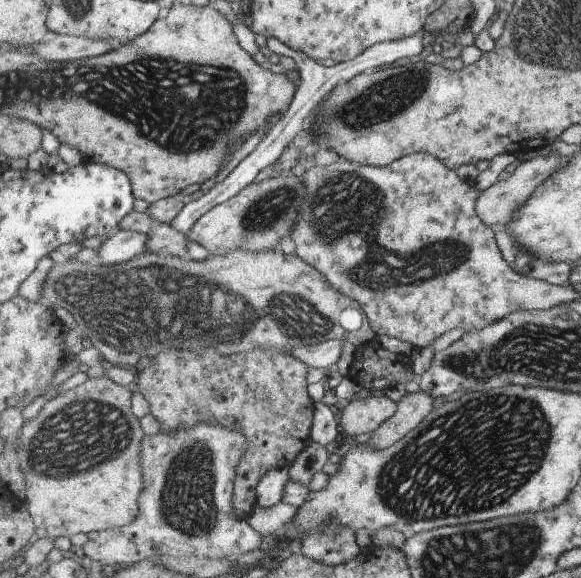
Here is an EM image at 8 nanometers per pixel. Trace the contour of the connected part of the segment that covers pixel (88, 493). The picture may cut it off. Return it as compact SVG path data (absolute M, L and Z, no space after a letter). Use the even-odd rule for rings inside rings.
M102 376L95 379L87 379L82 385L61 393L61 396L49 400L36 417L29 419L20 432L20 447L16 450L16 457L19 462L18 468L24 474L25 496L24 502L27 510L31 513L35 523L36 538L61 538L75 536L75 534L89 534L99 531L106 531L109 528L122 527L134 522L138 518L139 499L143 490L143 474L139 468L139 454L141 454L142 440L145 432L141 430L141 422L135 416L132 409L132 391L129 388L115 384L113 380Z

